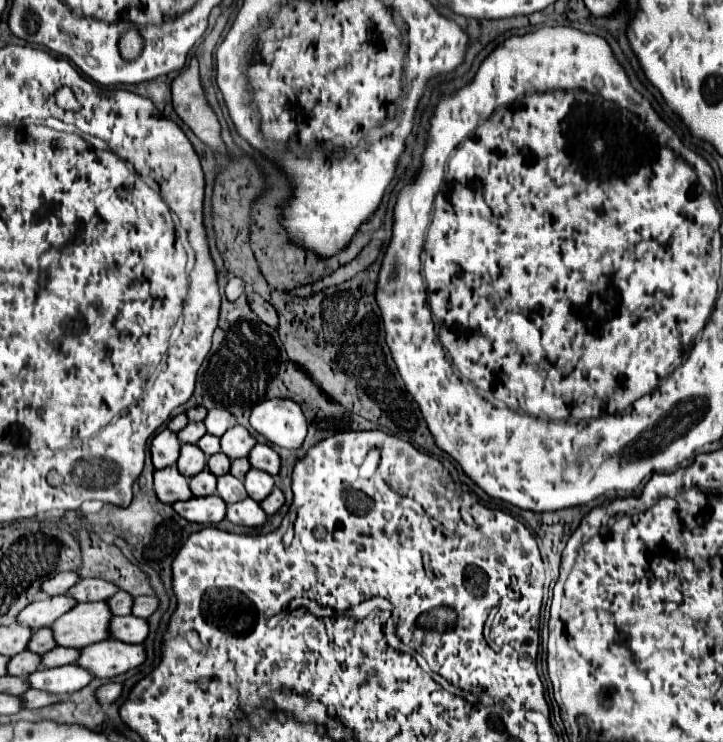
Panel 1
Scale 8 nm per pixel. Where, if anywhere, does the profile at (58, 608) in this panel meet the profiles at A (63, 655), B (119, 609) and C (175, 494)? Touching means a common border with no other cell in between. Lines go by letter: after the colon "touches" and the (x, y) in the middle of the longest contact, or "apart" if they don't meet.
A: apart
B: apart
C: apart

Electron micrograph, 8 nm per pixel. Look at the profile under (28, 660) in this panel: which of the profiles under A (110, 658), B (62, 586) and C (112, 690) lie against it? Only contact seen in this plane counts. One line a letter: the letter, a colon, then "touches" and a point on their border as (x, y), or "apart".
A: apart
B: apart
C: apart

